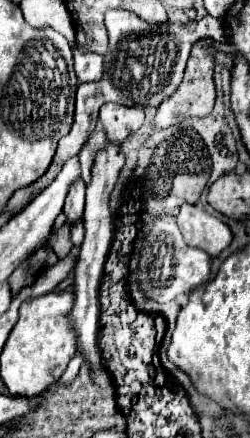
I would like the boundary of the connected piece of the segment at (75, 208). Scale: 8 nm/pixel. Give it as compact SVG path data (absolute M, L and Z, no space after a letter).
M79 179L75 181L75 185L71 185L63 211L69 217L69 221L75 223L83 215L83 207L85 207L85 183Z

